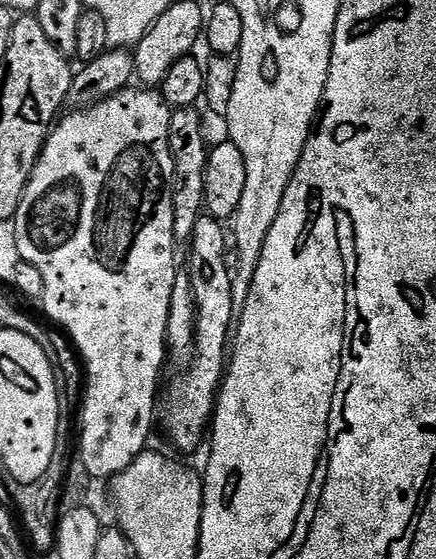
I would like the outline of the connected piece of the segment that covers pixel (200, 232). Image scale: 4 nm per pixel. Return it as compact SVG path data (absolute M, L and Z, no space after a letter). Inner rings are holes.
M201 216L193 228L189 245L191 245L189 273L197 312L195 321L197 361L190 371L192 374L187 382L187 391L175 390L167 398L167 434L175 441L175 446L179 450L195 450L202 442L204 445L205 435L213 422L215 403L223 384L225 369L229 364L229 339L233 334L233 319L237 314L233 308L231 291L233 274L229 269L229 262L227 266L229 238L225 233L224 223L217 218Z

